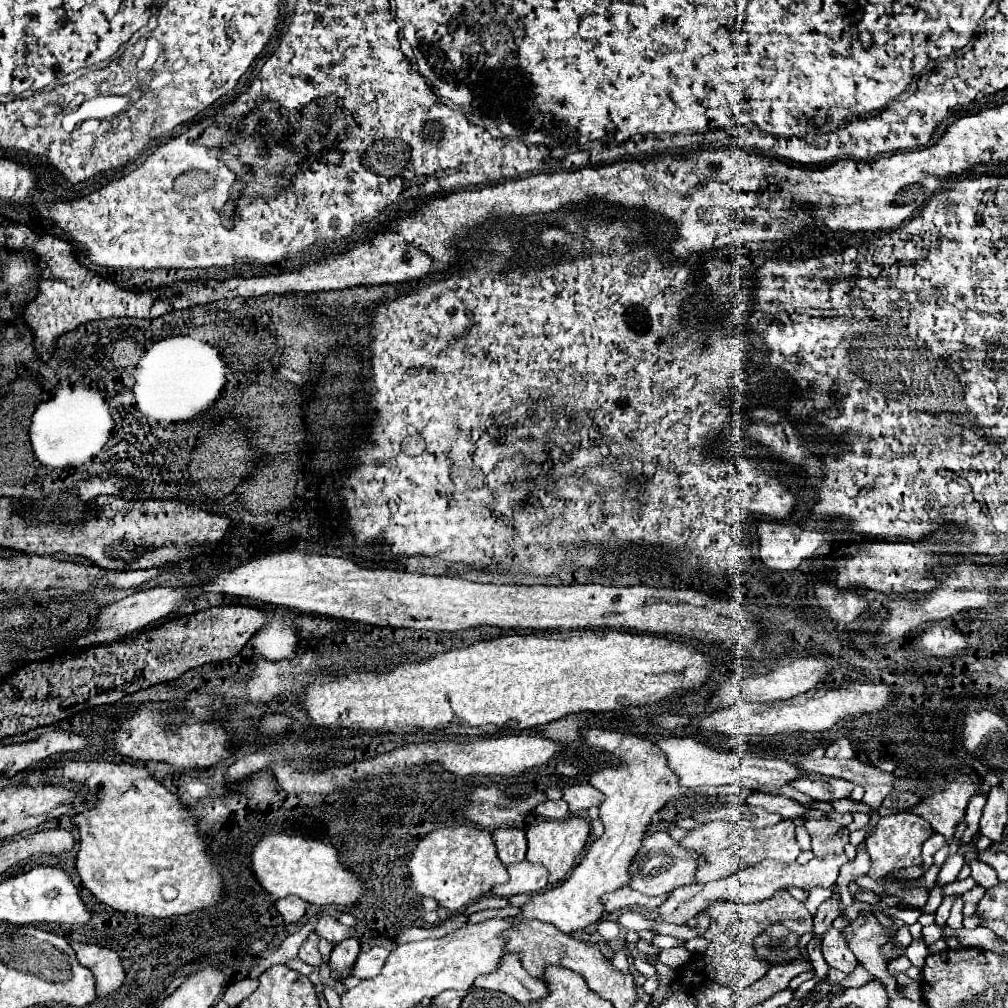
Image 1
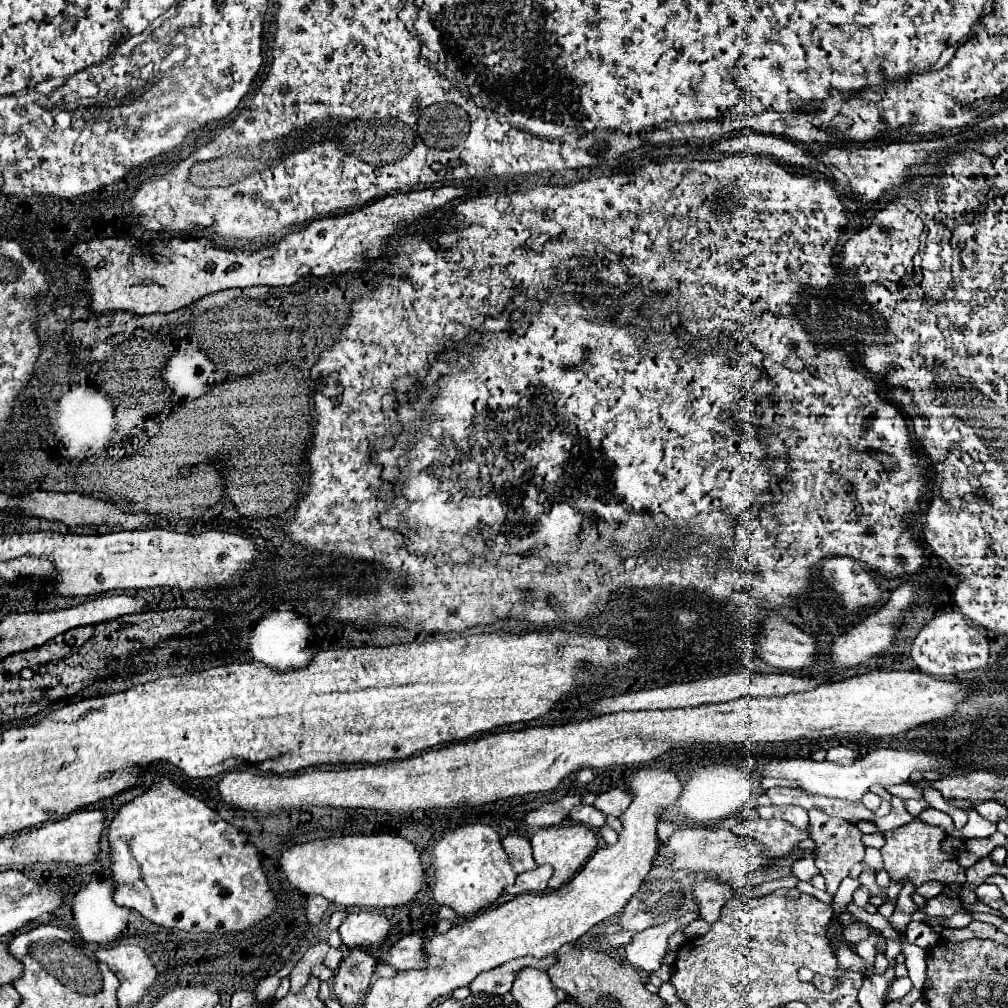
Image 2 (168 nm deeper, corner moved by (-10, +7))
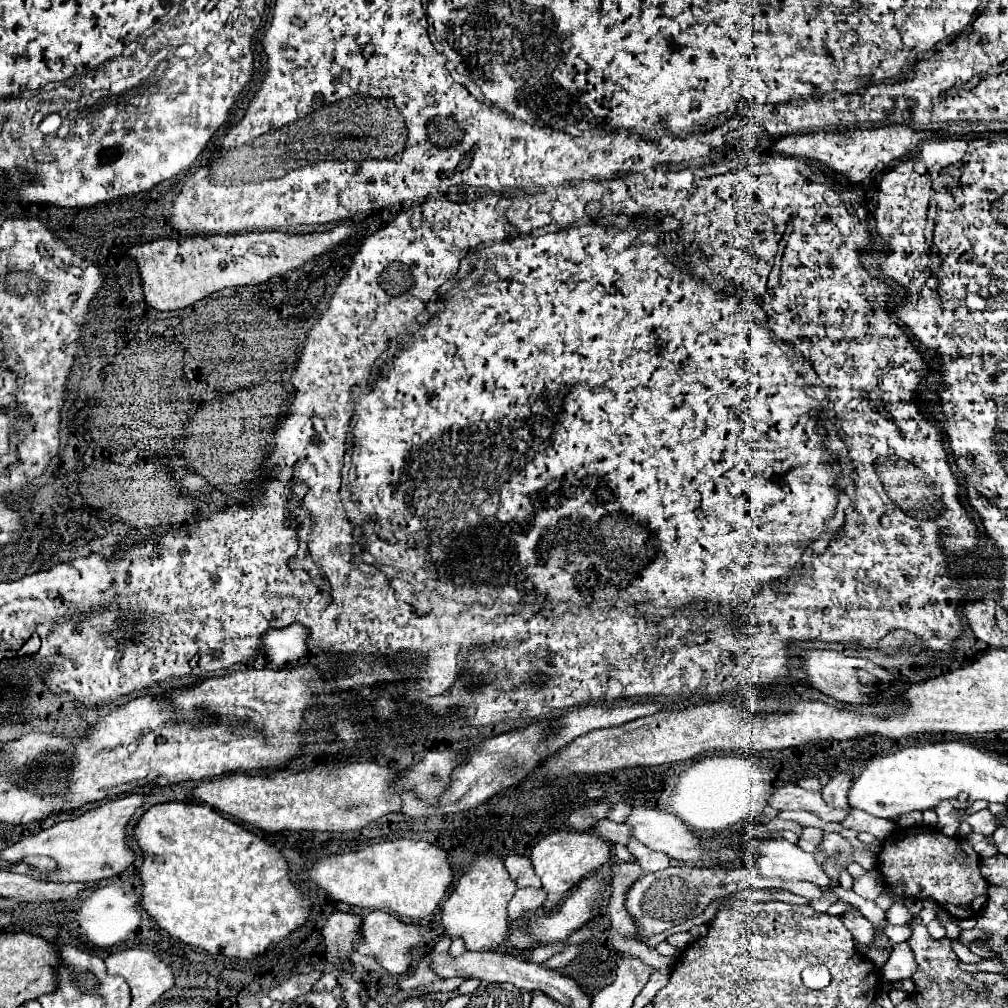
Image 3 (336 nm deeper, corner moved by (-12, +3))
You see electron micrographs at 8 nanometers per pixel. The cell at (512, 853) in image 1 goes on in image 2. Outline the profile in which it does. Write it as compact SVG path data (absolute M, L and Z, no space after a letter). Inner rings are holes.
M507 836L507 838L503 838L503 848L505 848L505 852L509 856L509 862L511 862L511 866L517 874L521 874L525 870L533 870L537 866L535 858L533 858L533 852L531 852L529 838Z

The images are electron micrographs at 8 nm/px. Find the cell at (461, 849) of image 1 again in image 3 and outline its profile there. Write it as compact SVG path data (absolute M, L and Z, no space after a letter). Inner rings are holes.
M481 854L469 870L459 878L455 890L445 900L441 908L441 922L445 928L445 936L459 938L465 942L465 950L481 950L481 952L493 952L497 950L509 932L509 920L507 920L507 904L513 898L517 886L511 882L503 860L495 854Z

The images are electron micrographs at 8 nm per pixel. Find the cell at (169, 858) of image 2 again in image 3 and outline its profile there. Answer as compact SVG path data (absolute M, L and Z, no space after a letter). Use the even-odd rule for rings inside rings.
M207 804L151 806L135 826L143 850L141 906L171 936L211 954L251 960L305 926L311 900L291 882L285 856Z

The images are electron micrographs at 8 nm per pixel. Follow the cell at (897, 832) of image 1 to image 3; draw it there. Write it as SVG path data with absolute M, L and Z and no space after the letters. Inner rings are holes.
M931 826L897 830L885 838L877 854L877 870L887 886L901 882L905 886L905 898L931 898L953 918L977 916L987 902L987 882L983 882L979 872L979 854L967 840L949 838Z

